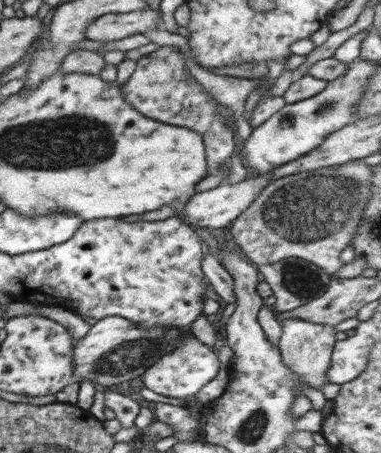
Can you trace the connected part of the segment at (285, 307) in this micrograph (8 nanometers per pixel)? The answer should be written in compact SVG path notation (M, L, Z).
M297 258L256 265L263 282L270 285L275 298L274 312L287 312L320 297L331 277L323 269Z

